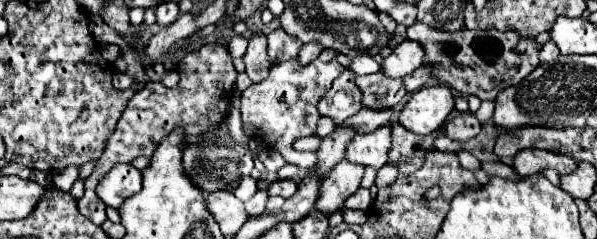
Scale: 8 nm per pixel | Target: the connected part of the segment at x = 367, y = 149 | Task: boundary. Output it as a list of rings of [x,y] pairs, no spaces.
[[[381,126],[375,132],[353,136],[347,146],[347,160],[363,166],[381,168],[387,164],[387,154],[391,150],[391,126]]]

